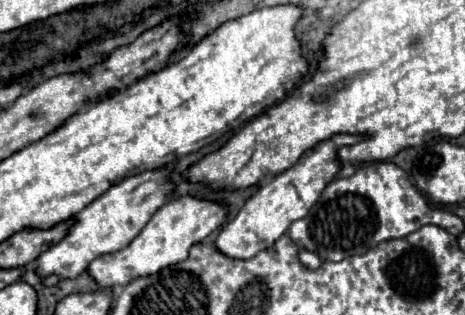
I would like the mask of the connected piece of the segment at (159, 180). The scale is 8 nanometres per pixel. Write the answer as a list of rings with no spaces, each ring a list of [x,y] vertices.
[[[158,168],[130,176],[124,182],[106,190],[96,200],[92,200],[84,210],[72,216],[72,226],[68,228],[68,234],[56,246],[48,248],[38,256],[36,274],[40,278],[48,278],[52,274],[62,278],[76,278],[88,268],[94,258],[126,248],[146,226],[152,214],[166,202],[166,196],[172,190],[168,174],[170,170]]]

